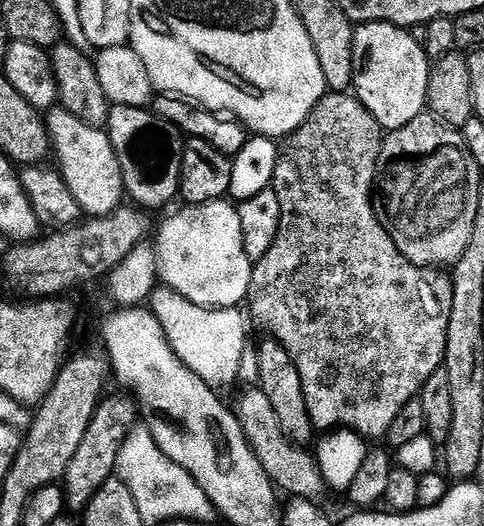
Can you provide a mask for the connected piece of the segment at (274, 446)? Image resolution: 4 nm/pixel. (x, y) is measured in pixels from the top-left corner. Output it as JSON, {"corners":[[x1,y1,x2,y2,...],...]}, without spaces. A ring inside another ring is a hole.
{"corners":[[261,390,253,391,253,395,248,399,248,404,244,407,244,411,248,415,241,414,239,421,248,444,258,457,259,464,283,494,286,492,291,498,319,500,318,497,327,490,328,486,317,467,315,456,307,448,300,448,294,444,292,439,284,434,277,414,271,411,270,401]]}

